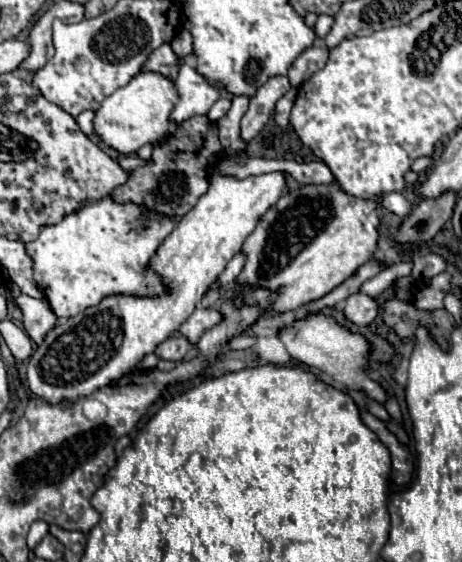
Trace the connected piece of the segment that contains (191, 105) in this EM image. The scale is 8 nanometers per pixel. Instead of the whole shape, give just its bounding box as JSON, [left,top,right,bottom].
[170,63,222,123]

